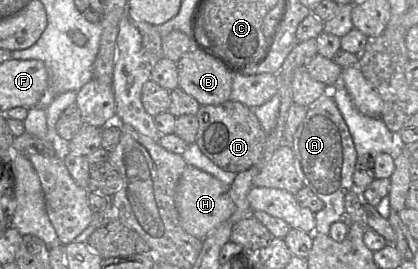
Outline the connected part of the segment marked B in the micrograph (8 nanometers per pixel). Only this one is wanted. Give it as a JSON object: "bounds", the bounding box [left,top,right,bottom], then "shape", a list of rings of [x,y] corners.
{"bounds":[177,49,234,106],"shape":[[[196,49],[177,61],[179,88],[201,106],[230,101],[234,75],[209,55]]]}

